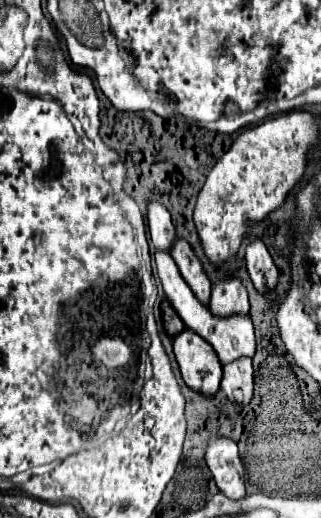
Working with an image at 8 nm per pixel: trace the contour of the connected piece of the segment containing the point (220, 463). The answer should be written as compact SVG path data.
M211 438L205 452L207 466L217 482L217 488L231 500L247 496L245 470L237 452L237 444L229 438Z

